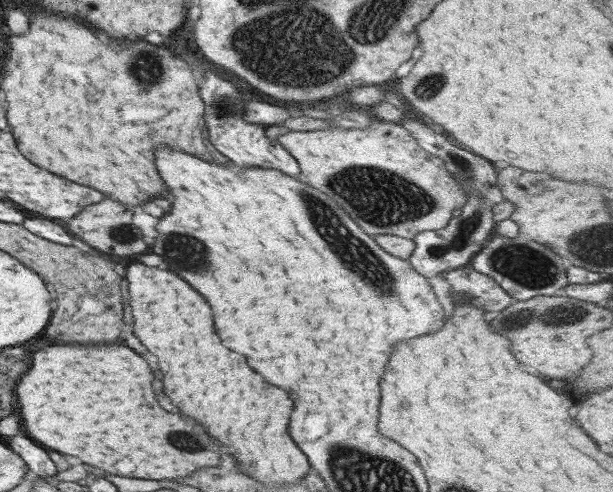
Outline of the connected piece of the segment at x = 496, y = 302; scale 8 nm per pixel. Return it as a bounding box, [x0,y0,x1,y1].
[441,264,514,315]

